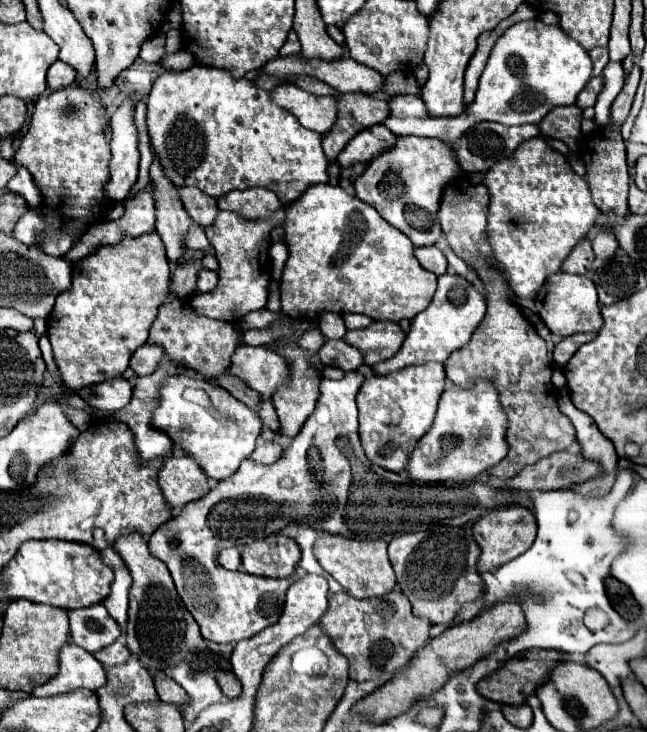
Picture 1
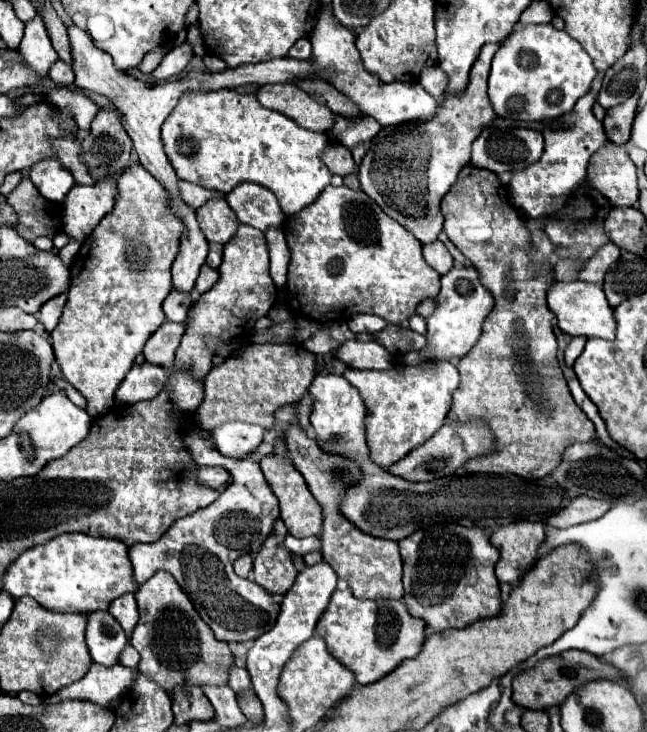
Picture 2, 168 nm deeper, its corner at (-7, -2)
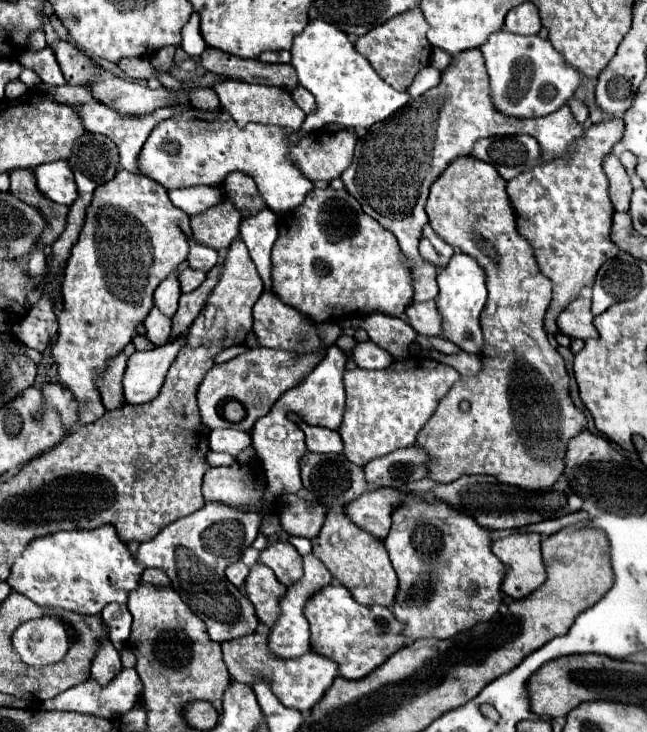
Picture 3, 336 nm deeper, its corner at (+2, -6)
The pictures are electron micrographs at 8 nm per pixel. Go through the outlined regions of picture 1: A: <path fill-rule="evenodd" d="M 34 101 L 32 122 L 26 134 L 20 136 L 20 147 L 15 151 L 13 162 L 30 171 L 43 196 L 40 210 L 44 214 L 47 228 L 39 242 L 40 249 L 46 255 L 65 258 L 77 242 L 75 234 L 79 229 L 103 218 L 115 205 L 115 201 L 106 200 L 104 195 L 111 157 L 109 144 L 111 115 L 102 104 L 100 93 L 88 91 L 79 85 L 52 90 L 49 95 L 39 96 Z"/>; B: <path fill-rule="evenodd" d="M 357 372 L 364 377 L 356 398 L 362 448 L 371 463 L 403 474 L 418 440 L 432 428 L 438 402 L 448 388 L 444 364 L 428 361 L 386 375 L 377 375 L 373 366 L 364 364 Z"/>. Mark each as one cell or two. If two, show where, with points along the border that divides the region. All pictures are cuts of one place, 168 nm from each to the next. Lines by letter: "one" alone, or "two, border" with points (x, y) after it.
A: one
B: one

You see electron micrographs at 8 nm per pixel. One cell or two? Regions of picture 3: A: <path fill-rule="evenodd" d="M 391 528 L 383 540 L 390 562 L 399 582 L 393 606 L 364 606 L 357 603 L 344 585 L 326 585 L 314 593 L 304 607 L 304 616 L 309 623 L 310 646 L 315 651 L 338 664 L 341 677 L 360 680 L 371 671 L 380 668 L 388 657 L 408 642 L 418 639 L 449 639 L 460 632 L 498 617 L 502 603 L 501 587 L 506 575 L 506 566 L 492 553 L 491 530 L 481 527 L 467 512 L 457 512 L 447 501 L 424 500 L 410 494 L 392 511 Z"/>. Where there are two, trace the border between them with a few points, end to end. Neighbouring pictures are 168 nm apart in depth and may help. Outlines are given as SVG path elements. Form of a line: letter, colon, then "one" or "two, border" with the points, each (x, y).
A: two, border (391, 608), (393, 614), (404, 625), (402, 632), (409, 641)

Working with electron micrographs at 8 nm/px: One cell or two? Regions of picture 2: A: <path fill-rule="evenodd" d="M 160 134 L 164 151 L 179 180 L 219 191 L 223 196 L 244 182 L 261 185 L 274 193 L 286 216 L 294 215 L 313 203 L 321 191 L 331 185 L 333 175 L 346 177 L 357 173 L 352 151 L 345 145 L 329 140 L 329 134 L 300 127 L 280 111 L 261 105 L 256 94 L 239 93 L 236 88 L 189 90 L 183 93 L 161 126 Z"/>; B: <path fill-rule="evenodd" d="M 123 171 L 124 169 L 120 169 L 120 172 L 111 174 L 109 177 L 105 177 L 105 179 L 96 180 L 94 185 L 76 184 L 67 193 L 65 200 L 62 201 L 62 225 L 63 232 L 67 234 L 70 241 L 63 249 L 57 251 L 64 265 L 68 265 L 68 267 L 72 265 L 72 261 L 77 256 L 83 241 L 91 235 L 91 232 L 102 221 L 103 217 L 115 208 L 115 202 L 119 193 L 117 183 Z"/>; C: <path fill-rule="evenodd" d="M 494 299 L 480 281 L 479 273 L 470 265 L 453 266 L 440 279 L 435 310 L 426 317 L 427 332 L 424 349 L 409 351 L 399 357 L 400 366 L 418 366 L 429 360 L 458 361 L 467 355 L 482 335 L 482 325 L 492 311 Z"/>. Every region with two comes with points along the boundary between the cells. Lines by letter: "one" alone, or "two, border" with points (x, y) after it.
A: two, border (329, 140), (319, 156), (332, 175)
B: one
C: one

